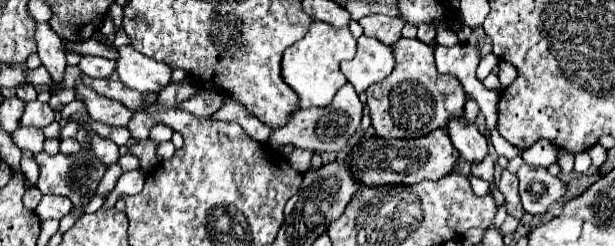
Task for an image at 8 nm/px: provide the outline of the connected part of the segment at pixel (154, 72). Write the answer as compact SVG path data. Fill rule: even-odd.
M96 31L92 35L100 45L112 49L118 53L116 59L116 73L120 77L120 81L136 91L160 91L162 87L166 87L170 83L170 75L172 69L166 67L164 63L158 63L142 53L138 53L134 47L130 45L122 45L122 47L114 47L112 43L104 41L102 31Z

